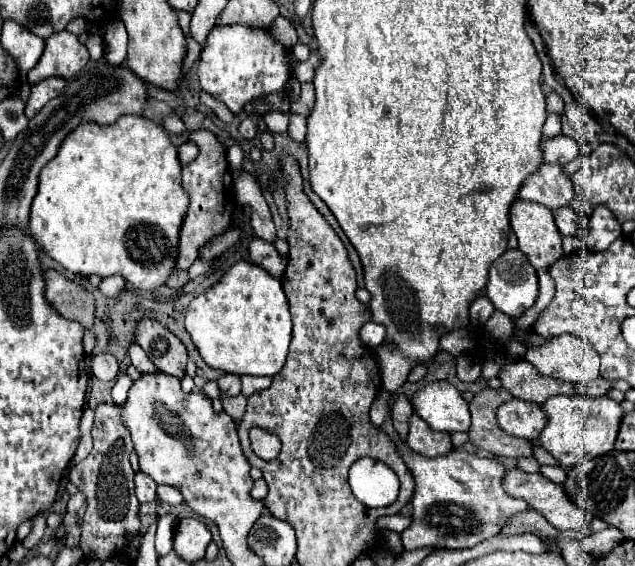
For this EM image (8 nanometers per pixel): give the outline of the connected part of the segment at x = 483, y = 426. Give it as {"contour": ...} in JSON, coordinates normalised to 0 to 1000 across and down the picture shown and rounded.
{"contour":[[[762,687],[753,698],[746,698],[740,712],[740,733],[743,751],[737,758],[740,779],[762,797],[772,797],[778,804],[797,804],[797,807],[835,807],[835,783],[828,776],[813,776],[806,769],[797,769],[784,747],[781,747],[781,723],[797,712],[800,705],[809,705],[803,691],[797,687]]]}

